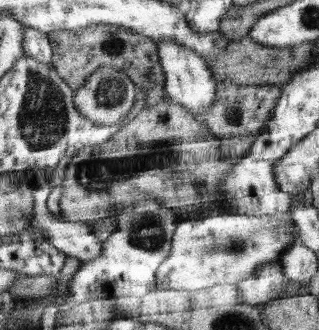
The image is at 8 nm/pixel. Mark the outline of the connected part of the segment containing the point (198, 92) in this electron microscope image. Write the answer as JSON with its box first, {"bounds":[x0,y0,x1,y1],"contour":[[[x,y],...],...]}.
{"bounds":[159,41,218,117],"contour":[[[160,41],[159,54],[167,77],[165,85],[167,95],[174,101],[181,103],[196,117],[201,111],[209,111],[211,105],[217,101],[218,81],[207,66],[205,59],[175,41]]]}

